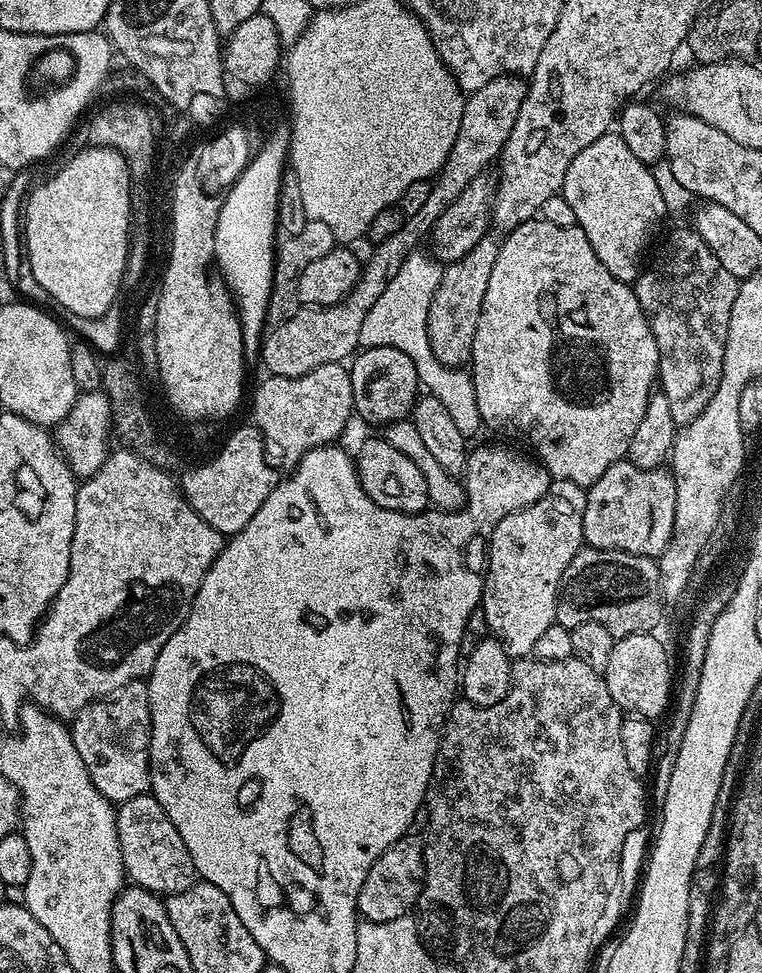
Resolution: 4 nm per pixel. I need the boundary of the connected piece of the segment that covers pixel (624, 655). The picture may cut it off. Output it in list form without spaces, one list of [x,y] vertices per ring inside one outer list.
[[[647,632],[622,636],[615,641],[610,651],[610,660],[602,675],[610,690],[610,698],[614,698],[624,714],[657,718],[669,711],[674,696],[674,672],[672,676],[668,652],[663,642],[656,638]]]

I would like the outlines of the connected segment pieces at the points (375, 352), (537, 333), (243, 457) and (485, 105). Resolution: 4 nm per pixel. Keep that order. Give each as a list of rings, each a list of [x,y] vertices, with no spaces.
[[[390,346],[363,349],[351,361],[350,371],[354,386],[354,412],[357,417],[361,416],[366,423],[380,424],[379,426],[409,419],[418,399],[418,381],[414,362],[410,362],[410,358],[402,354],[402,350],[394,350]]]
[[[533,218],[525,224],[519,224],[500,240],[498,258],[490,270],[490,286],[486,286],[486,298],[482,298],[482,314],[478,314],[478,330],[474,330],[470,371],[478,414],[487,427],[489,424],[492,428],[521,432],[536,447],[535,455],[553,478],[587,486],[598,482],[598,478],[602,478],[610,466],[627,457],[630,438],[634,438],[634,430],[638,430],[638,422],[642,422],[642,414],[646,414],[646,402],[658,384],[660,355],[658,342],[654,342],[654,334],[638,302],[635,287],[614,278],[614,274],[610,274],[610,270],[598,262],[598,254],[594,254],[594,246],[590,246],[590,238],[586,238],[583,230],[553,226],[550,222]]]
[[[254,426],[247,427],[234,429],[228,441],[219,445],[220,453],[213,460],[190,469],[178,480],[178,487],[188,505],[225,538],[240,532],[242,526],[258,514],[258,506],[266,502],[270,490],[274,490],[278,482],[277,469],[269,464],[264,453],[262,434]]]
[[[509,74],[486,82],[482,90],[471,93],[465,99],[458,138],[454,138],[454,146],[450,146],[444,167],[431,181],[430,198],[426,198],[426,203],[419,208],[418,213],[405,217],[403,227],[393,237],[384,239],[371,249],[373,252],[361,267],[355,290],[346,299],[337,304],[301,307],[300,312],[290,318],[290,322],[275,325],[265,335],[260,360],[267,375],[298,378],[302,374],[310,374],[310,370],[323,364],[347,361],[360,348],[362,322],[370,307],[378,302],[379,295],[390,284],[391,278],[398,274],[402,262],[421,245],[422,238],[425,239],[431,233],[434,222],[438,222],[446,206],[450,206],[450,202],[454,202],[454,198],[458,198],[458,194],[462,194],[462,190],[466,190],[474,178],[485,175],[491,164],[493,167],[504,149],[506,138],[510,138],[510,130],[514,130],[514,122],[518,122],[518,110],[524,101],[525,91],[525,81],[519,75]]]

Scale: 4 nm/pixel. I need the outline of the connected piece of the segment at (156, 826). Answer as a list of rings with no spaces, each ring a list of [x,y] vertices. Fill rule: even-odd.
[[[145,794],[120,804],[116,808],[116,825],[124,874],[135,887],[169,897],[192,885],[194,869],[190,850],[186,850],[182,834],[174,830],[174,822],[170,822],[155,796]]]

